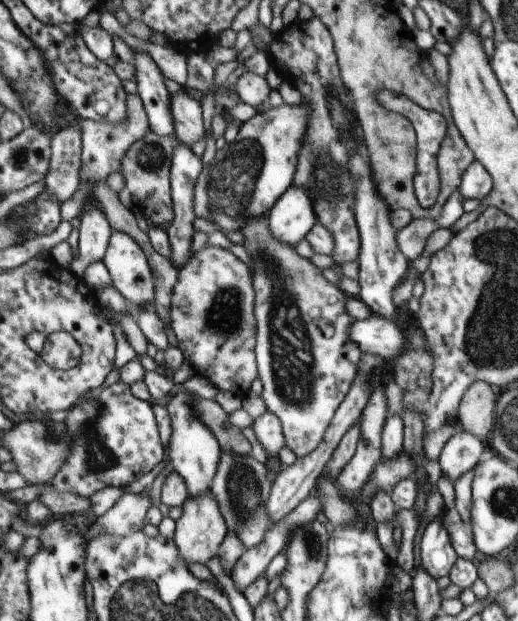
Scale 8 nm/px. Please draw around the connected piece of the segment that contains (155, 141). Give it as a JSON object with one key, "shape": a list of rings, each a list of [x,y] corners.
{"shape":[[[151,131],[125,155],[121,174],[125,177],[126,186],[121,192],[121,200],[136,216],[146,218],[151,226],[168,227],[176,220],[171,171],[175,151],[180,143],[182,140],[178,140],[178,136],[162,137]]]}

